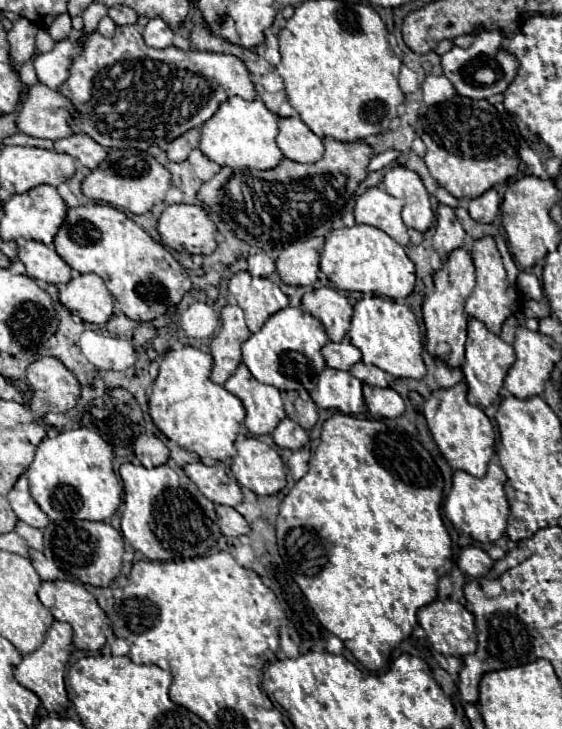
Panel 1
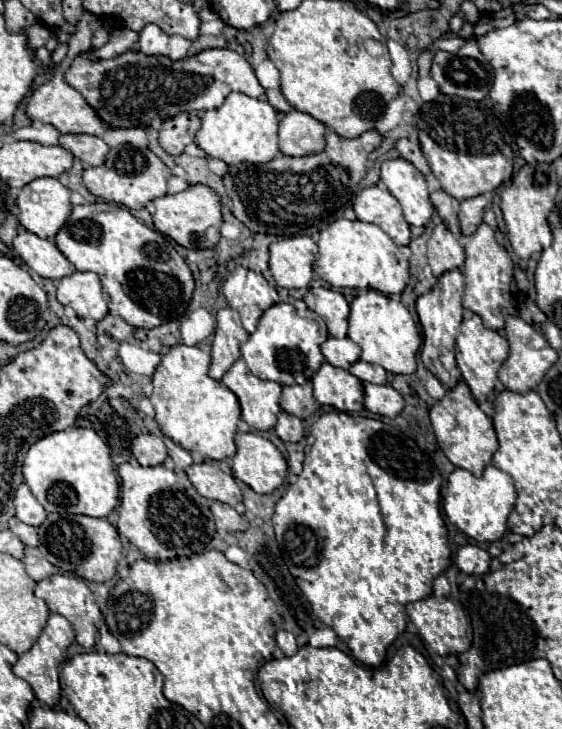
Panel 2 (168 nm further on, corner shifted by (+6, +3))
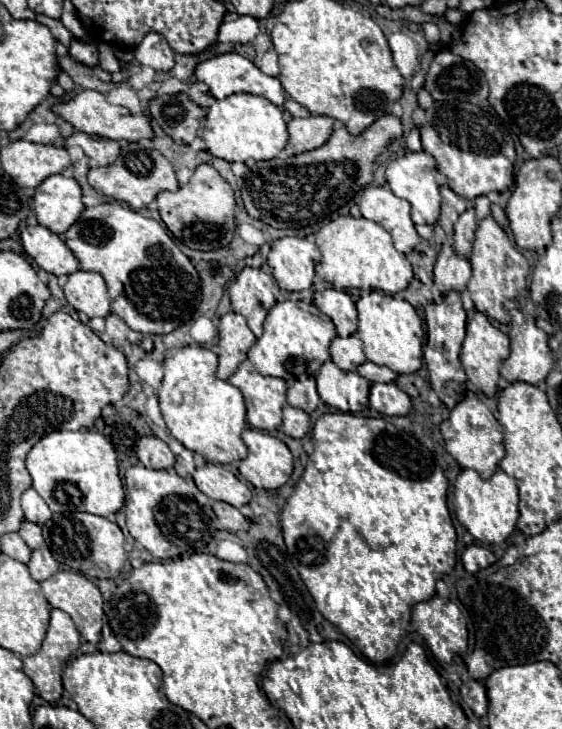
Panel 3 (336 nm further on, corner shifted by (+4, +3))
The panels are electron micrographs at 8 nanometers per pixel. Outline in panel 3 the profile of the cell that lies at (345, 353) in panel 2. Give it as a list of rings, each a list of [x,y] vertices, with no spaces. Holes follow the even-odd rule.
[[[357,335],[351,337],[337,337],[331,347],[331,361],[343,371],[357,371],[357,367],[365,361],[363,341]]]

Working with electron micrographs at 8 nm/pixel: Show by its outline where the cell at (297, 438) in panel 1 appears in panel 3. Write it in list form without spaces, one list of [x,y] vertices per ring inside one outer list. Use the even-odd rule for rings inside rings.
[[[285,405],[283,407],[283,433],[289,437],[305,437],[309,433],[309,415],[303,409]]]

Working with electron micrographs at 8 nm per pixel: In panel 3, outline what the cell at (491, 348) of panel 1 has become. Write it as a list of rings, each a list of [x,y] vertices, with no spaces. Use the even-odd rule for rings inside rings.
[[[475,313],[469,321],[467,321],[467,337],[463,341],[463,349],[461,349],[461,363],[463,369],[469,377],[469,381],[479,387],[487,397],[495,397],[497,395],[497,381],[499,381],[499,369],[503,365],[503,361],[509,355],[509,337],[497,329],[483,313]]]

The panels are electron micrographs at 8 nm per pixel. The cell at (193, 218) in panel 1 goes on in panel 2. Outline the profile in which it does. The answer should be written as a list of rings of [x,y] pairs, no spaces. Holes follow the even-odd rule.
[[[191,185],[181,193],[163,195],[153,203],[155,203],[153,225],[159,233],[171,237],[175,243],[187,249],[209,249],[217,245],[221,227],[221,203],[213,189],[205,185]]]

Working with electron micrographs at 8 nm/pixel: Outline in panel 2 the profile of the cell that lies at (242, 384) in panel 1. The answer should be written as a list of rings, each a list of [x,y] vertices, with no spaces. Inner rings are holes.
[[[243,359],[235,361],[221,383],[231,389],[241,403],[241,419],[255,431],[269,431],[281,413],[281,385],[255,377]]]

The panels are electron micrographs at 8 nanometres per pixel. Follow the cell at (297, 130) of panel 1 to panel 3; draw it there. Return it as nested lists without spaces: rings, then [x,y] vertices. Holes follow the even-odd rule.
[[[311,115],[307,119],[291,119],[287,123],[289,141],[287,141],[285,153],[299,155],[299,153],[321,147],[331,137],[333,125],[335,121],[323,115]]]

